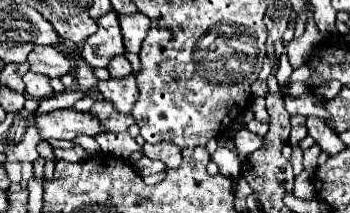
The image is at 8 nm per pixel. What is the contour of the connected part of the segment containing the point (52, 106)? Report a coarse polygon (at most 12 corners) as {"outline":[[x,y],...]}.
{"outline":[[63,91],[43,99],[37,113],[69,109],[83,97],[83,91]]}

